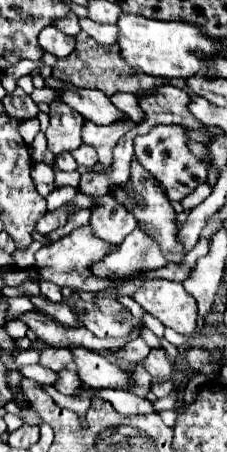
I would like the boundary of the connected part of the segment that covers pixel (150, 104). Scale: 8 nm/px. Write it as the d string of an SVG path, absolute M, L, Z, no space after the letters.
M161 86L157 94L139 94L139 104L145 110L149 124L179 124L193 132L205 132L207 126L197 120L191 110L191 96L175 86Z

